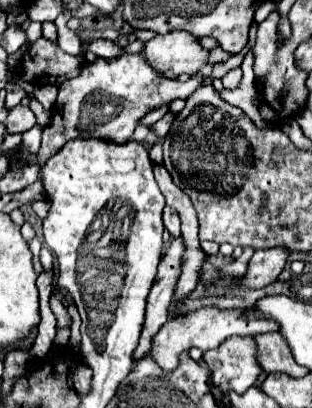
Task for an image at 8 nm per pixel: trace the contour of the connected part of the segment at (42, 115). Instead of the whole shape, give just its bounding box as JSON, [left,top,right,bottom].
[29,98,51,128]

